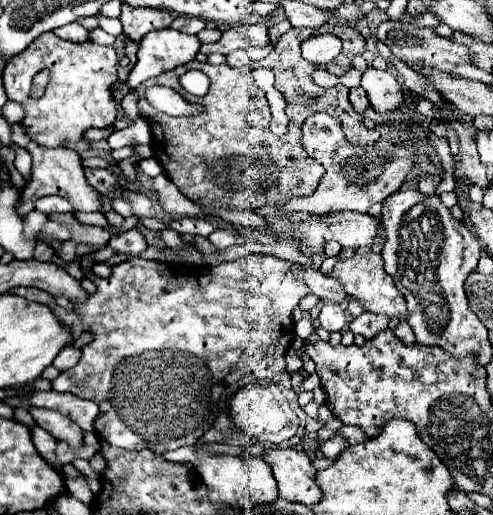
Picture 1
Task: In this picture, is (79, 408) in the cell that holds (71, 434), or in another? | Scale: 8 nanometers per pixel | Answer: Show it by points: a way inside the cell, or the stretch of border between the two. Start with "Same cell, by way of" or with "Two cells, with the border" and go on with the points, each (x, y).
Two cells, with the border (29, 407), (51, 409), (52, 411), (62, 413), (64, 417), (69, 417), (84, 431)

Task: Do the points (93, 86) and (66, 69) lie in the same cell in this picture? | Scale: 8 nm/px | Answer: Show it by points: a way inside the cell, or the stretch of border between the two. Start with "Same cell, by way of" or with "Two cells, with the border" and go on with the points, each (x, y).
Same cell, by way of (80, 81)

